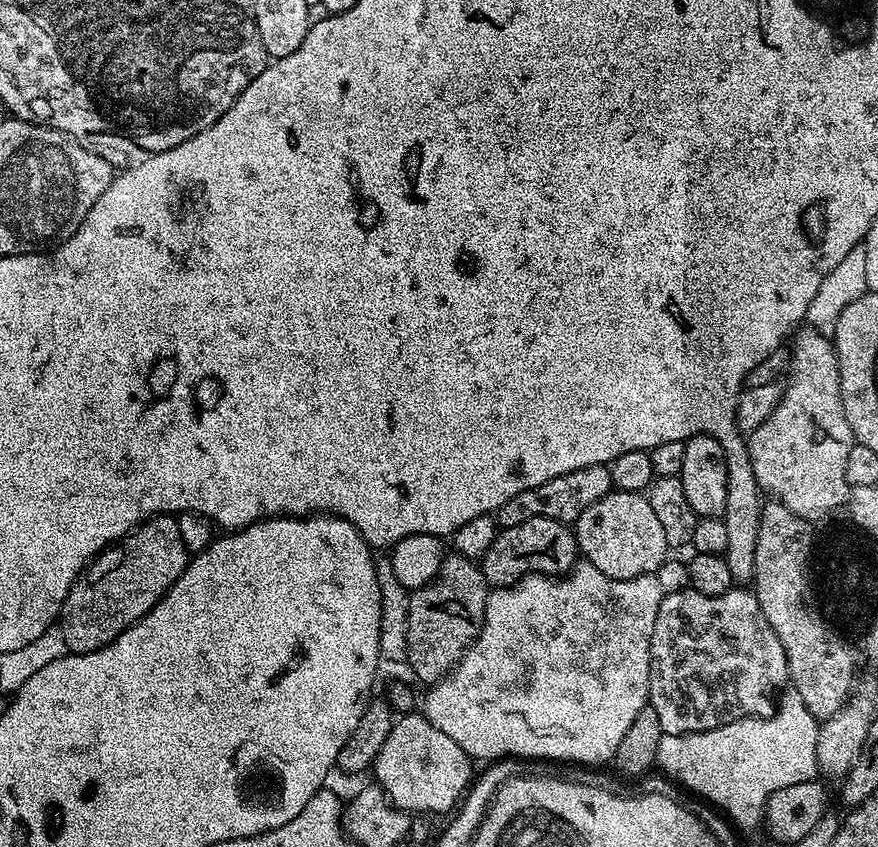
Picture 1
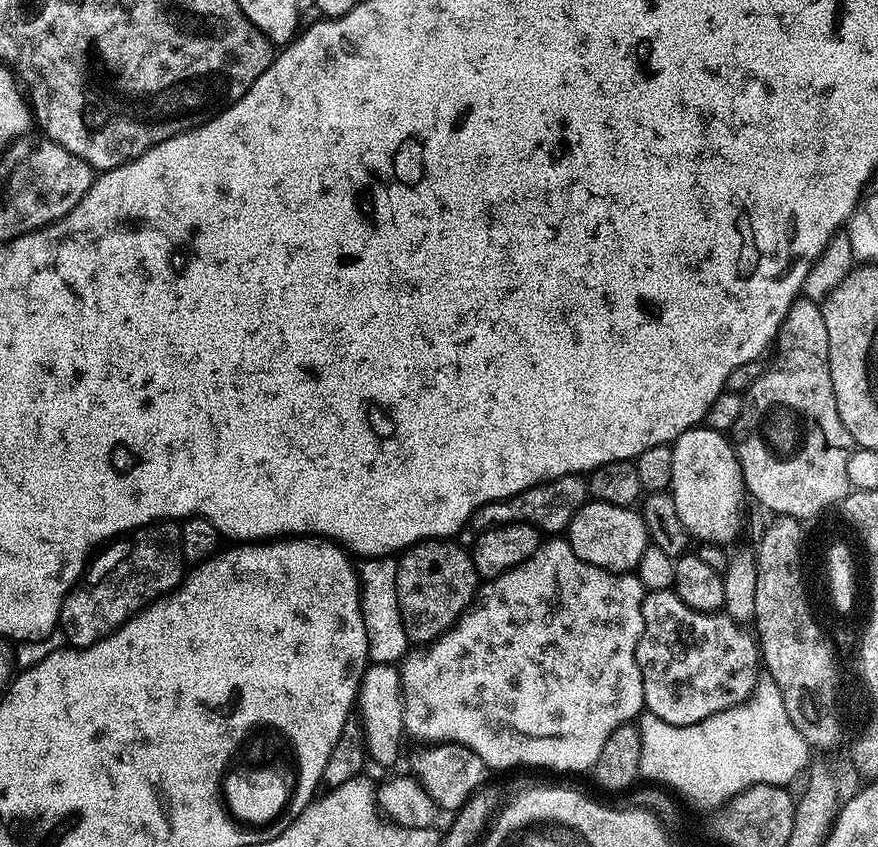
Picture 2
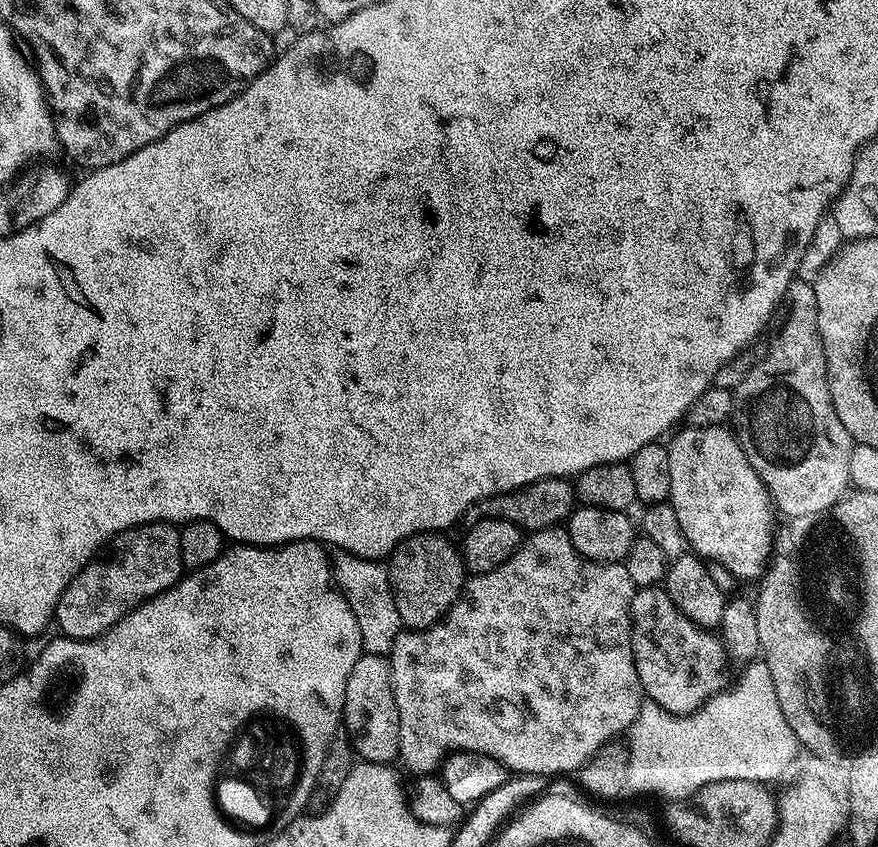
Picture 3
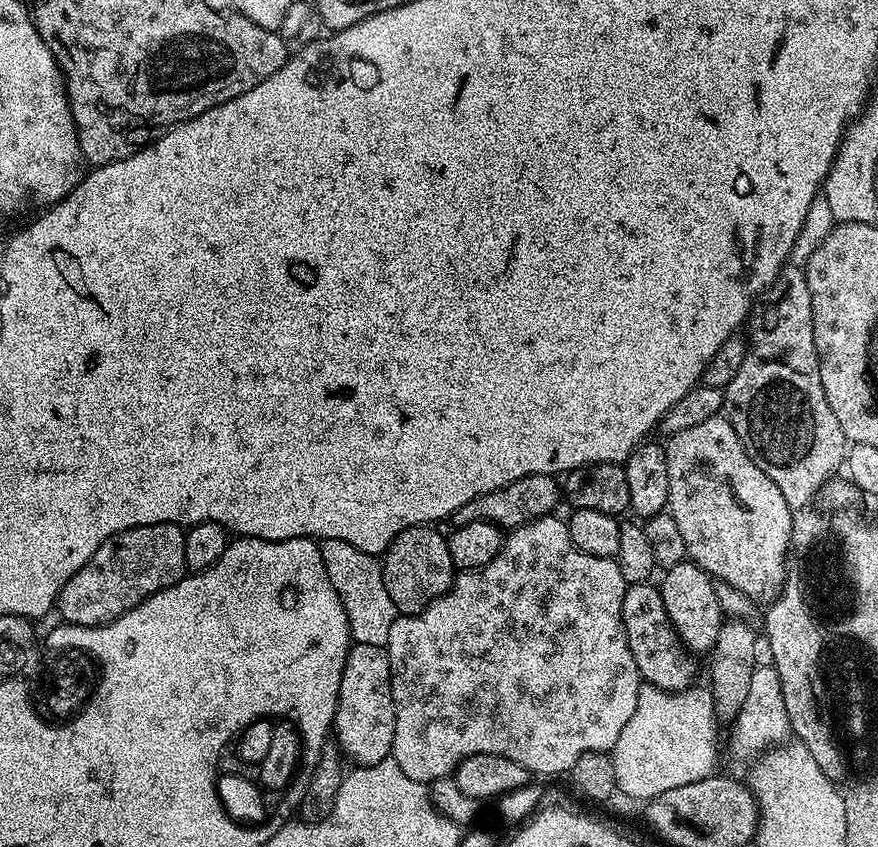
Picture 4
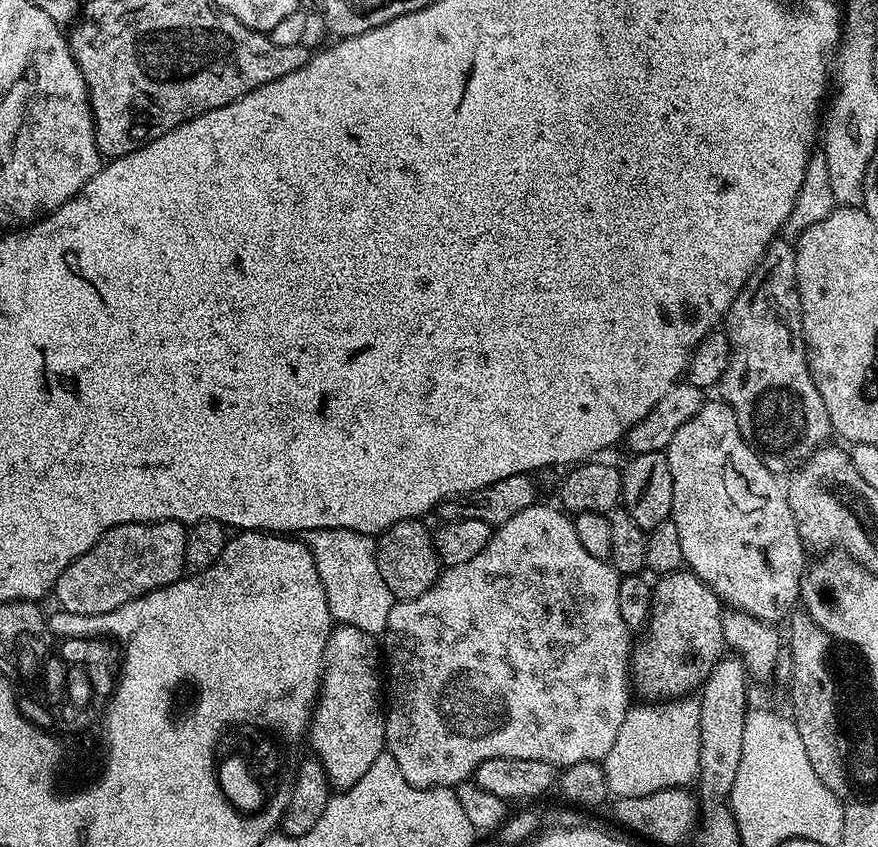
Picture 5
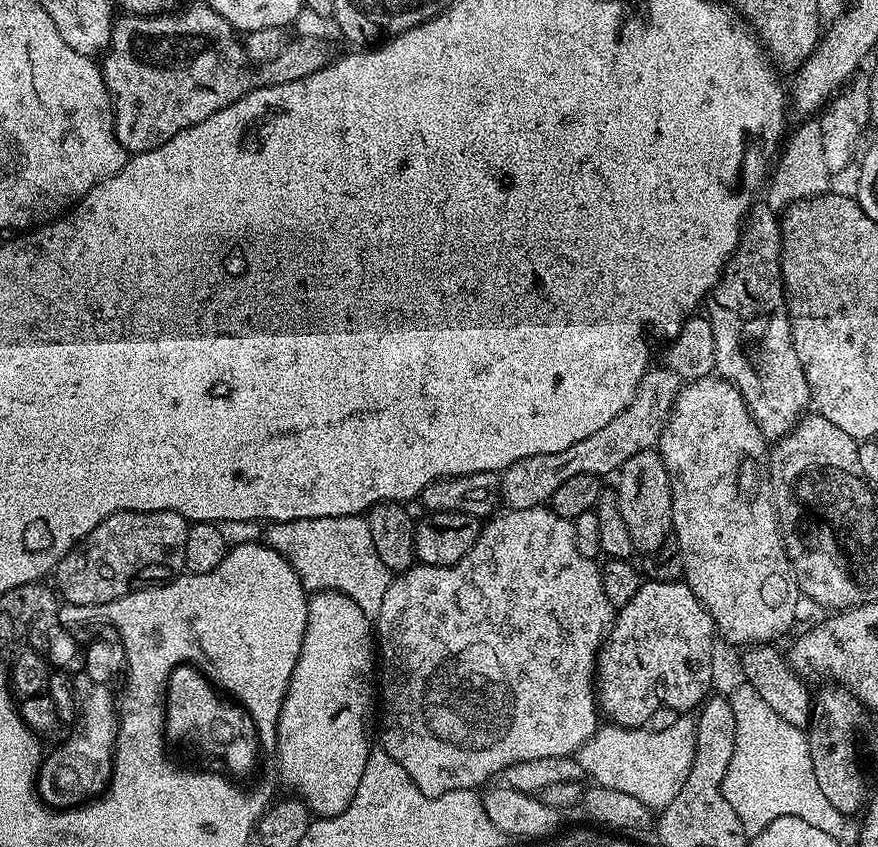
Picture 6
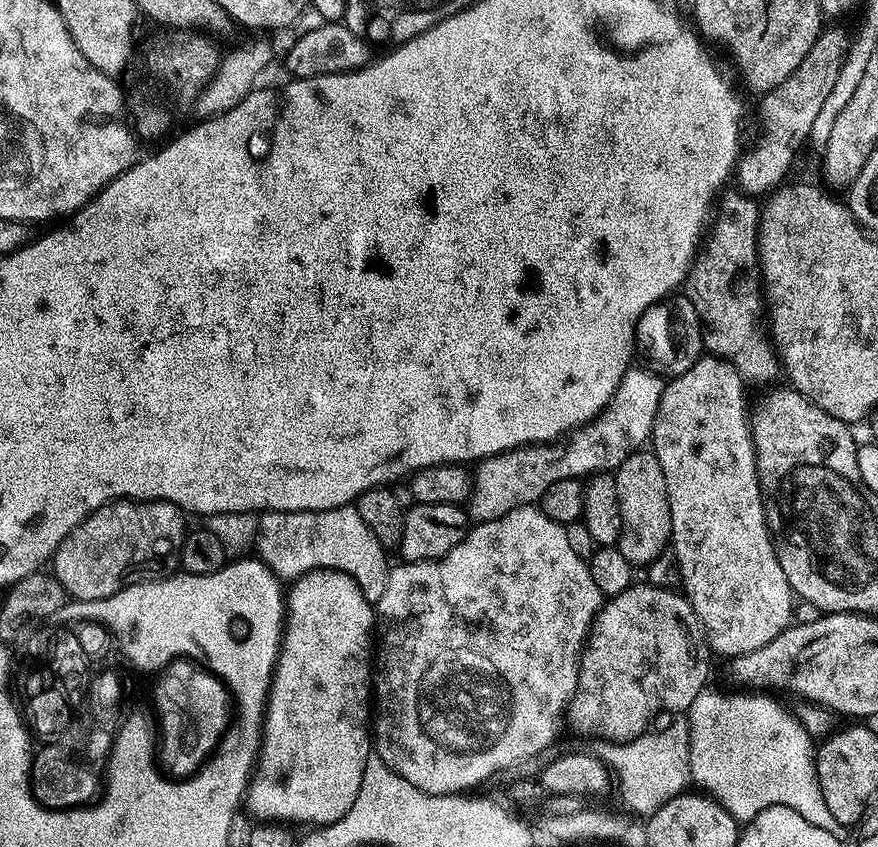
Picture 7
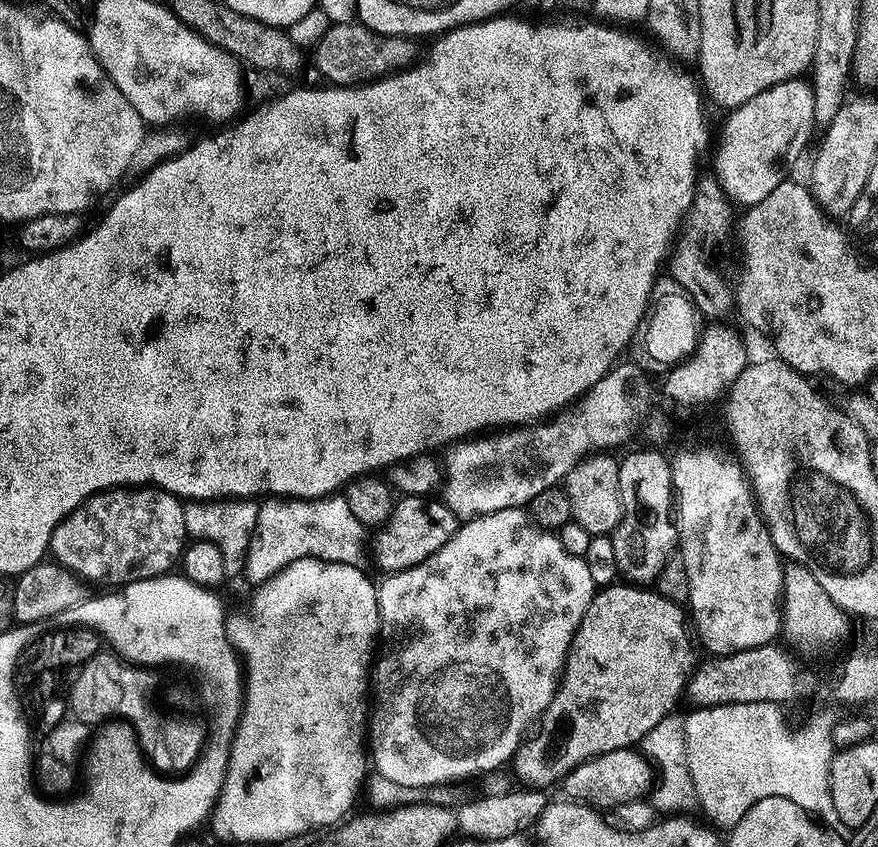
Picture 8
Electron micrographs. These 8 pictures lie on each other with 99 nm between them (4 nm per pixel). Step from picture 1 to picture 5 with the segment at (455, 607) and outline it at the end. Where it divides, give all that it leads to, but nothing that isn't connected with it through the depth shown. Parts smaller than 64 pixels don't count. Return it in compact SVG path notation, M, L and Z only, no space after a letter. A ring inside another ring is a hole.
M423 519L403 520L380 533L375 541L378 571L382 573L382 579L386 586L390 586L390 594L396 600L413 600L418 598L418 594L426 594L442 571L442 561L436 553L433 533L430 528L428 532L424 523Z

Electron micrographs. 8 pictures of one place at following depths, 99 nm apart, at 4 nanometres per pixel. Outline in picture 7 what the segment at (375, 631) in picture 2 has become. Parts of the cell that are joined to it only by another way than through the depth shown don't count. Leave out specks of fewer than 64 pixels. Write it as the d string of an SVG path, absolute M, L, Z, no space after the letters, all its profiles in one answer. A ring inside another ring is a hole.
M352 504L317 512L263 513L259 517L254 548L256 552L260 551L257 552L259 559L263 560L272 575L284 582L294 582L300 576L316 571L317 568L329 568L335 572L344 572L350 578L354 578L354 582L360 587L364 597L373 605L382 598L382 590L386 590L390 571L389 553L384 545L378 542L378 538L374 538L370 526L366 526L366 522L362 522L358 510Z

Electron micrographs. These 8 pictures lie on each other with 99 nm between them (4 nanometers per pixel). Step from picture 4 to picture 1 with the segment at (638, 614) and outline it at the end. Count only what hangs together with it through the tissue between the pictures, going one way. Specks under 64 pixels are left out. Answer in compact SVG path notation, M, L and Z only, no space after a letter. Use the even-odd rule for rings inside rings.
M733 586L726 594L707 596L692 587L686 587L677 592L665 592L658 606L658 618L654 618L654 634L650 638L650 682L648 683L648 704L654 708L661 723L661 730L666 736L681 736L714 730L723 724L735 720L745 720L748 716L770 716L778 707L778 697L785 691L788 679L788 663L786 650L782 650L782 642L778 634L774 634L774 626L766 622L766 614L762 614L762 606L758 602L755 591L748 592L744 586Z

